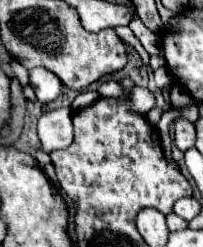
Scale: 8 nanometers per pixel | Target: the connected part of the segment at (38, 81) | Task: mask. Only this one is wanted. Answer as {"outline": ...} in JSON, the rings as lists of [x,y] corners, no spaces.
{"outline":[[[38,66],[38,68],[32,68],[30,72],[30,86],[34,88],[36,92],[36,98],[40,102],[52,102],[58,98],[60,94],[60,88],[62,88],[62,82],[58,80],[56,74],[52,74],[50,70]]]}

